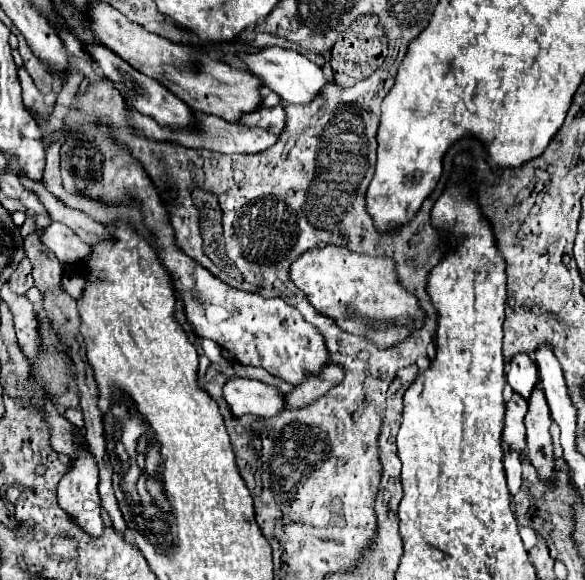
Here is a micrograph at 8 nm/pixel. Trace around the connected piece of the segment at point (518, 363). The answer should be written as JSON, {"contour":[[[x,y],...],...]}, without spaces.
{"contour":[[[518,353],[506,369],[506,379],[514,393],[522,395],[524,399],[530,399],[538,383],[538,367],[526,353]]]}

